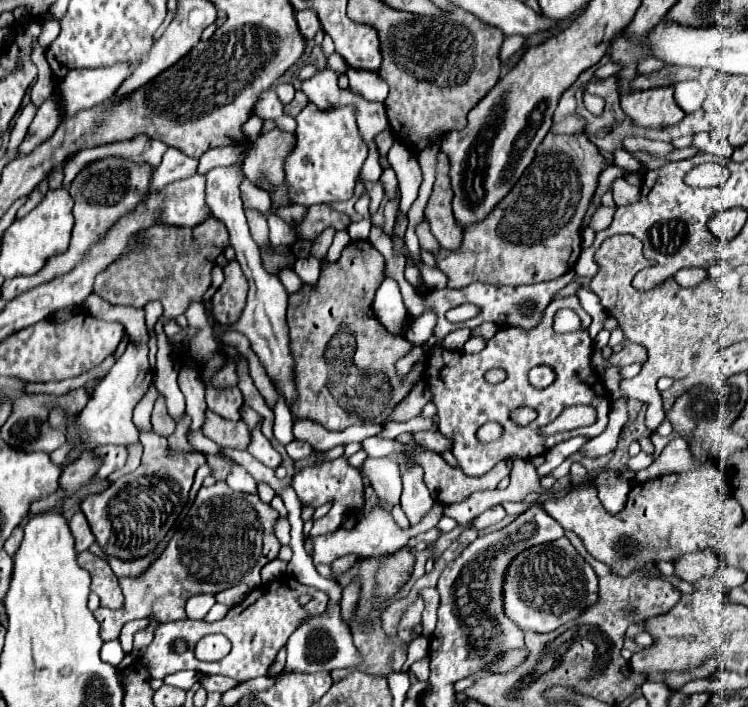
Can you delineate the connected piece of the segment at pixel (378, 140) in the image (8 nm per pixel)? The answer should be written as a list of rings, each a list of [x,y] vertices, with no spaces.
[[[385,129],[385,131],[381,131],[377,137],[375,137],[375,145],[377,145],[377,149],[379,149],[379,153],[381,155],[385,155],[387,153],[387,149],[393,145],[393,135],[391,135],[391,129]]]

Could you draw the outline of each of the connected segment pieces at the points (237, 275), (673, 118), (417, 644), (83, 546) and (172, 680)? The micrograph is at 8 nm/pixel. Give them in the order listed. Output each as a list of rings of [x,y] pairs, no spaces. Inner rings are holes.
[[[229,261],[223,273],[225,273],[225,283],[217,289],[213,297],[213,317],[221,325],[231,325],[241,317],[249,285],[237,261]]]
[[[655,87],[621,95],[621,109],[639,127],[667,127],[679,123],[685,113],[673,99],[673,87]]]
[[[420,636],[409,644],[408,658],[401,671],[408,671],[412,663],[425,657],[429,652],[429,638]]]
[[[81,511],[75,513],[69,519],[69,529],[71,529],[71,535],[75,537],[75,549],[77,549],[77,553],[87,551],[95,543],[95,537],[93,537],[93,533],[89,529],[89,523],[87,523],[87,519],[85,519],[85,515]]]
[[[186,670],[180,671],[173,674],[168,674],[164,678],[164,683],[172,686],[182,688],[184,690],[189,690],[194,683],[198,682],[196,677],[197,672]]]

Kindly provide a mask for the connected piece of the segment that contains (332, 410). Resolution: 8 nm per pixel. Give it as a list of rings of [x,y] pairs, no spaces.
[[[351,241],[343,253],[341,253],[341,259],[337,263],[327,263],[321,267],[321,277],[319,277],[319,283],[315,289],[311,289],[309,285],[303,285],[303,289],[299,293],[293,293],[289,295],[289,309],[287,309],[287,327],[289,327],[289,341],[291,341],[291,355],[295,357],[295,387],[297,387],[297,399],[291,403],[291,413],[297,415],[297,417],[309,417],[313,421],[319,421],[325,429],[329,431],[343,431],[355,423],[367,423],[367,421],[373,421],[373,423],[381,423],[391,411],[393,407],[409,393],[413,381],[421,379],[423,377],[423,363],[421,365],[415,365],[415,369],[405,377],[405,379],[399,379],[397,373],[395,373],[395,363],[407,355],[411,351],[411,343],[401,337],[401,335],[389,335],[385,331],[385,327],[381,325],[381,321],[375,317],[373,313],[373,307],[371,307],[371,301],[373,301],[373,295],[379,287],[379,283],[383,281],[383,259],[381,255],[373,249],[373,245],[369,245],[369,241]]]

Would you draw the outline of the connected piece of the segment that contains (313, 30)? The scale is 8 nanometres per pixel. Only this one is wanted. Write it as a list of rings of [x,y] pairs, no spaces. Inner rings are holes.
[[[313,9],[297,11],[297,23],[299,23],[299,31],[303,33],[305,39],[313,39],[317,35],[317,31],[321,29],[321,21]]]

